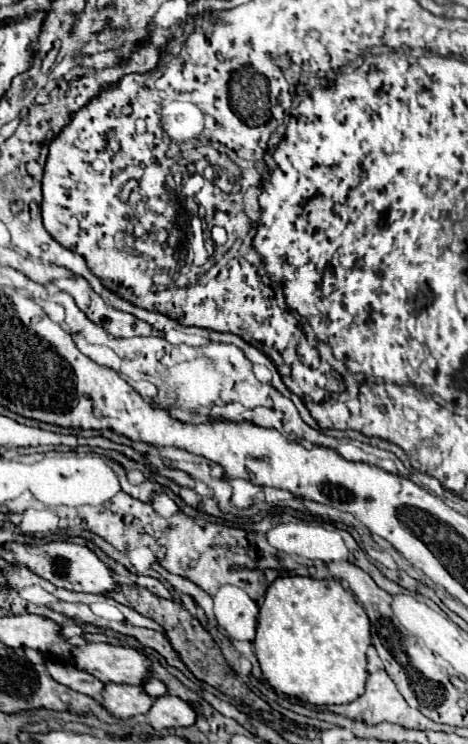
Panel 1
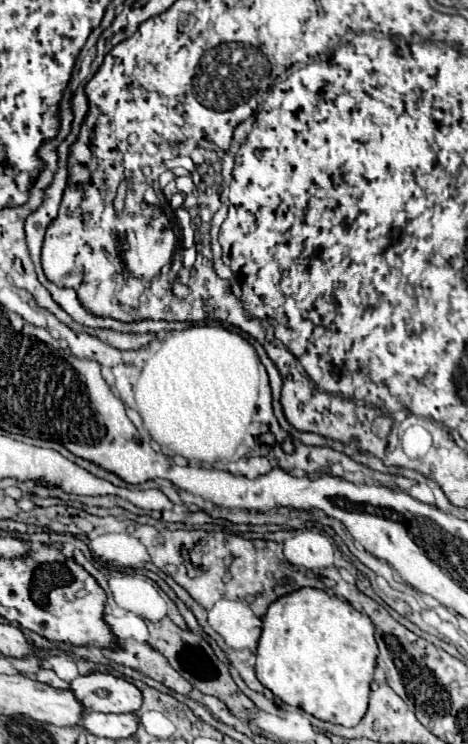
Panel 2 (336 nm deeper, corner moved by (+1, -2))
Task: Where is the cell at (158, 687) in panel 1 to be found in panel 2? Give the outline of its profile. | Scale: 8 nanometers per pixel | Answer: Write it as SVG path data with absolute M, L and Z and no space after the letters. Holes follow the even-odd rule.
M94 672L70 682L74 698L92 712L136 712L142 704L140 690L124 678Z

